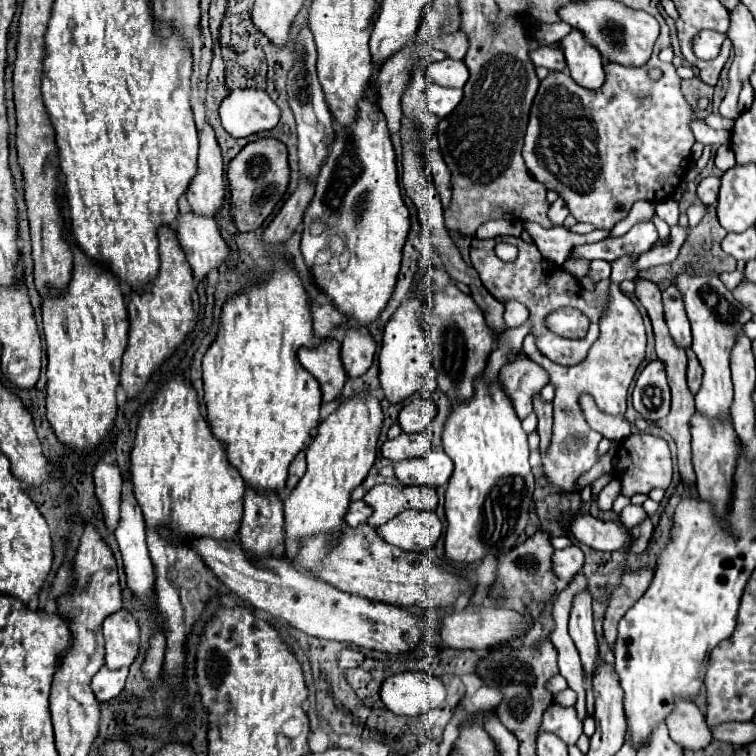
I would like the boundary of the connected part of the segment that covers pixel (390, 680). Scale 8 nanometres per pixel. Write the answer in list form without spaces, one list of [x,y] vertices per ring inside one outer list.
[[[405,671],[387,677],[379,695],[385,707],[397,715],[423,715],[445,699],[445,687],[441,679],[431,679],[421,671]]]

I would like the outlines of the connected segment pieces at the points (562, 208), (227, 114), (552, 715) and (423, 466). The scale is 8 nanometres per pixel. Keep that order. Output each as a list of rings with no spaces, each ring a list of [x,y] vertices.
[[[559,197],[559,199],[551,205],[551,209],[549,209],[549,219],[551,219],[553,223],[561,225],[561,223],[565,221],[565,217],[567,217],[567,215],[569,215],[569,209],[567,209],[565,201]]]
[[[235,89],[219,109],[223,129],[235,137],[269,131],[279,123],[279,107],[261,89]]]
[[[549,705],[543,715],[541,731],[557,733],[567,745],[573,745],[573,743],[577,743],[579,735],[583,733],[583,721],[577,717],[575,707]]]
[[[429,451],[419,459],[405,459],[395,463],[395,477],[403,485],[441,487],[453,473],[453,461],[443,451]]]

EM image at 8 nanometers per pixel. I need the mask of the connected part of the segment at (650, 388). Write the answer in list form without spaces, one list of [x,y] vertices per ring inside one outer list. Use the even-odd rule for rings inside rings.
[[[651,361],[637,377],[633,389],[633,407],[649,423],[659,421],[669,413],[671,393],[661,361]]]

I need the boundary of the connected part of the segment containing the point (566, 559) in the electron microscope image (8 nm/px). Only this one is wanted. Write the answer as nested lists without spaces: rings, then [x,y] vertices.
[[[577,545],[555,551],[551,557],[551,569],[559,579],[569,581],[577,571],[583,569],[583,551]]]

